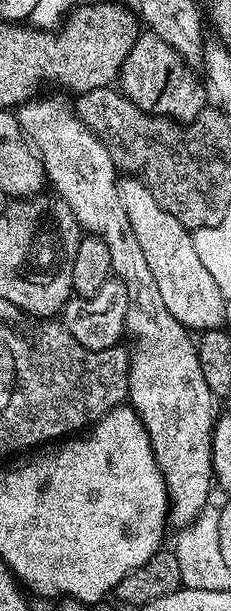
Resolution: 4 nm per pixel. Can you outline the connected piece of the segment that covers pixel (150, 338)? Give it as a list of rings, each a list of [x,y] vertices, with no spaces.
[[[48,95],[45,99],[33,97],[23,104],[18,111],[21,129],[29,143],[32,144],[40,162],[44,165],[47,182],[54,186],[55,194],[70,205],[74,217],[80,222],[81,228],[88,235],[97,235],[106,241],[106,249],[110,249],[110,265],[112,274],[126,285],[126,321],[124,329],[127,338],[132,338],[130,362],[128,365],[128,398],[127,402],[140,415],[146,433],[150,437],[150,445],[154,457],[160,466],[162,477],[168,490],[168,518],[171,526],[187,529],[198,517],[203,507],[209,506],[208,494],[214,491],[212,474],[212,402],[214,396],[210,385],[206,385],[206,377],[202,377],[202,369],[198,365],[196,343],[189,328],[183,327],[177,319],[162,305],[162,295],[154,285],[153,274],[146,265],[146,257],[138,246],[138,237],[134,237],[134,229],[130,229],[130,217],[126,217],[126,209],[122,205],[122,197],[118,193],[118,172],[104,142],[77,117],[73,104],[56,95]]]

